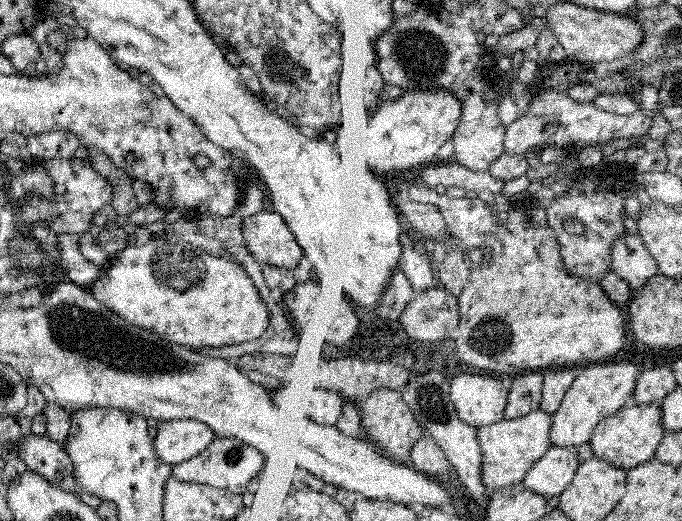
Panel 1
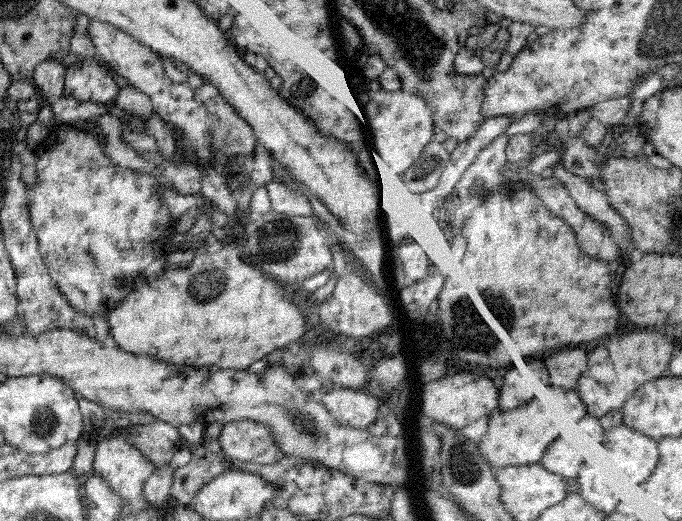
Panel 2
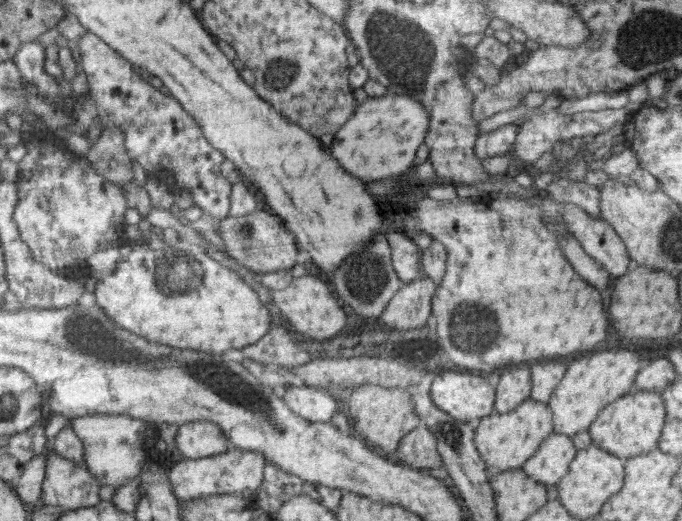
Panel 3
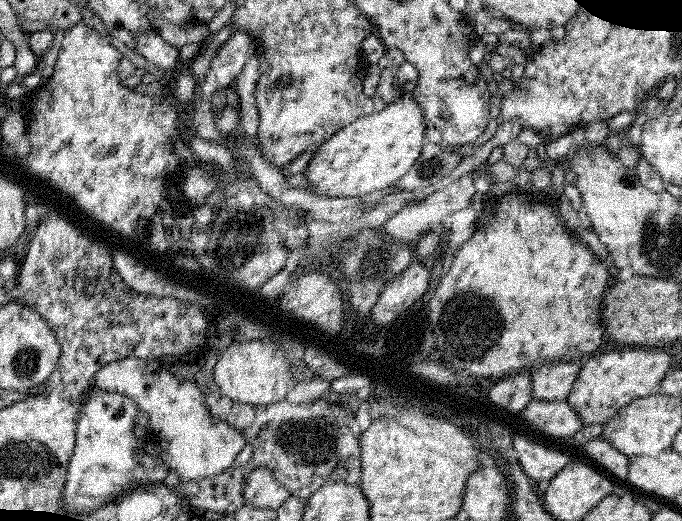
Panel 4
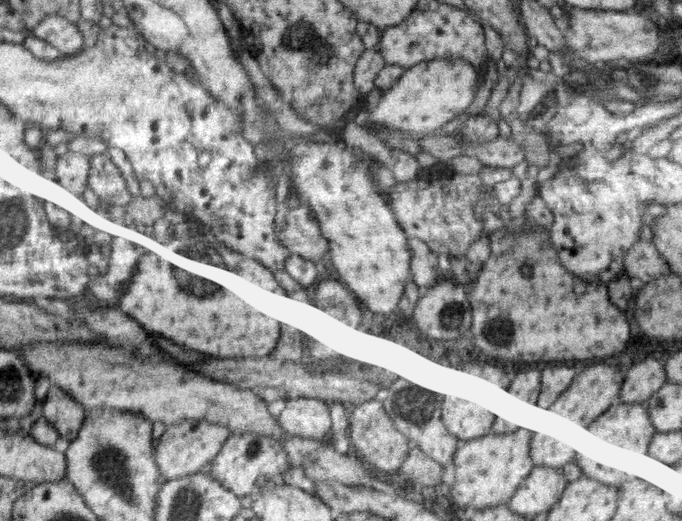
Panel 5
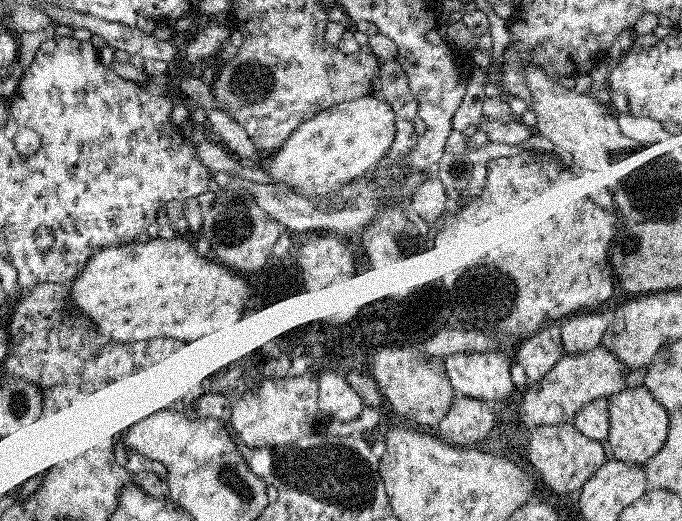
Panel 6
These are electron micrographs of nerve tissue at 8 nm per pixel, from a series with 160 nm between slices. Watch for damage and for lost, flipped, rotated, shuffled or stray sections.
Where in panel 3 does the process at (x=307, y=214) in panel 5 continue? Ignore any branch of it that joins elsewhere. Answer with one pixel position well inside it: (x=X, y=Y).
(x=260, y=241)

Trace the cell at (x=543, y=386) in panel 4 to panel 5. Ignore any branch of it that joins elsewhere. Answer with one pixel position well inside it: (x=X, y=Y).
(x=555, y=381)

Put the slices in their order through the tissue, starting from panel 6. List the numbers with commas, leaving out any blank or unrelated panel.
6, 4, 2, 3, 1, 5

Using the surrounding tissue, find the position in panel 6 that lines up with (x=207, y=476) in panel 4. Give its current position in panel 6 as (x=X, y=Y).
(x=237, y=516)

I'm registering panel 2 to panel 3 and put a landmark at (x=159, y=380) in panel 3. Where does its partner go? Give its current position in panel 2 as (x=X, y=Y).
(x=194, y=388)

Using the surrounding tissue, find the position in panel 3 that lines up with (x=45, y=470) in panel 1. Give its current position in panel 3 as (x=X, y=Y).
(x=55, y=472)

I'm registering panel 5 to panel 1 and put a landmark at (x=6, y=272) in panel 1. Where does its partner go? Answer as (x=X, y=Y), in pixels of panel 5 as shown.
(x=20, y=277)

